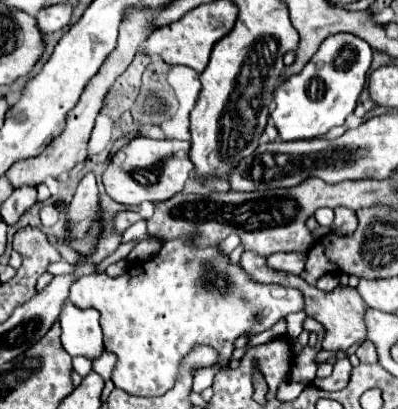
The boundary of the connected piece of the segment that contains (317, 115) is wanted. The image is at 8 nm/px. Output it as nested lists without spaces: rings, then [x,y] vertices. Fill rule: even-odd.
[[[337,33],[327,37],[301,73],[291,75],[275,89],[275,109],[271,119],[281,141],[323,137],[329,129],[345,123],[347,115],[357,107],[365,87],[365,75],[371,67],[371,45],[355,35]]]

